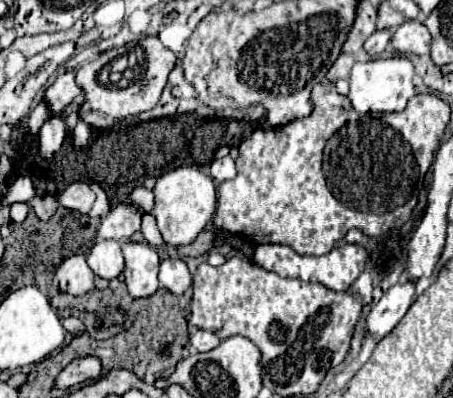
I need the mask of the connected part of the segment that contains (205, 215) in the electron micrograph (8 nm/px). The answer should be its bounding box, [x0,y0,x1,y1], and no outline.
[152,167,216,247]

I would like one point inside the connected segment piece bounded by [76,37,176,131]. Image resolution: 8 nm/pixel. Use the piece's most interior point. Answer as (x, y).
(102, 108)

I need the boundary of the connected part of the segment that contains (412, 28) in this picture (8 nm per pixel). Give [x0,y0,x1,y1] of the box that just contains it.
[392,21,430,55]

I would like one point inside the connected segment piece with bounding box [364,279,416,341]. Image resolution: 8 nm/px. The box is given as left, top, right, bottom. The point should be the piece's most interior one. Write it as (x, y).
(383, 318)

